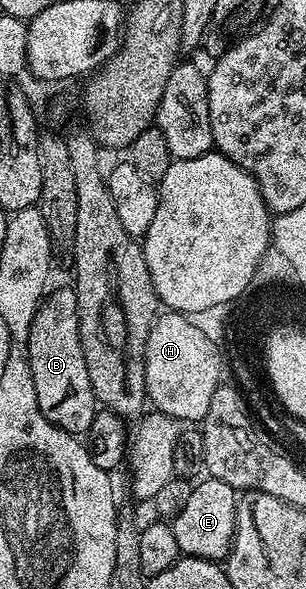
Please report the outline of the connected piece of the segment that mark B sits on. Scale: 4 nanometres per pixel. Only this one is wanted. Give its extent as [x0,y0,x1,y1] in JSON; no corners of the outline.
[30,286,95,436]

